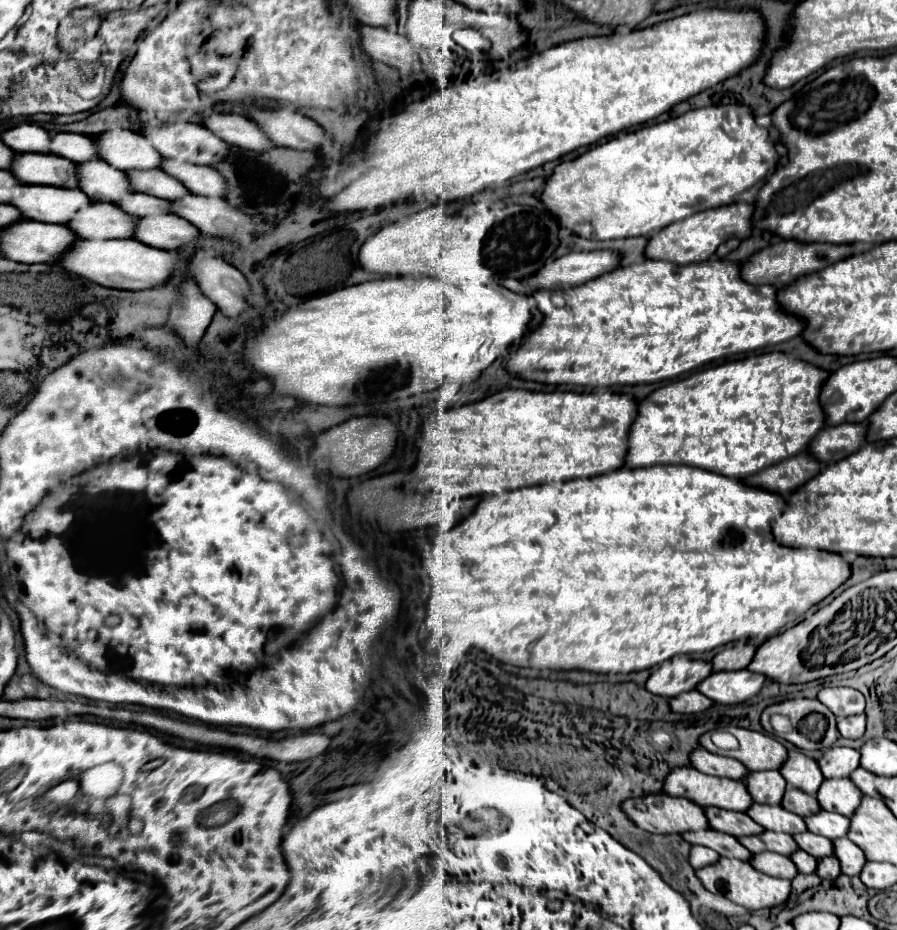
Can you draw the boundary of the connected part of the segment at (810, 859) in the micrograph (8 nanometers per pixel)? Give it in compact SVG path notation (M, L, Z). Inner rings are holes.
M796 850L790 860L796 864L798 872L804 872L804 874L812 874L816 870L816 858L814 856L808 856L804 850Z

